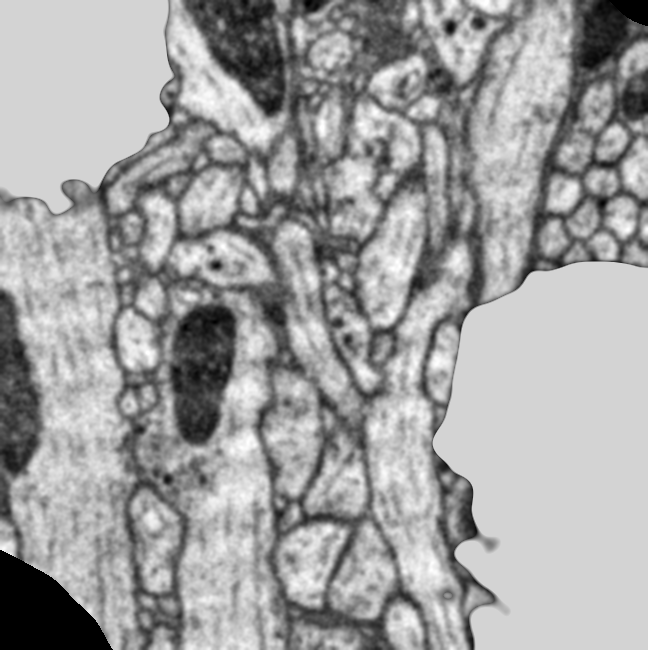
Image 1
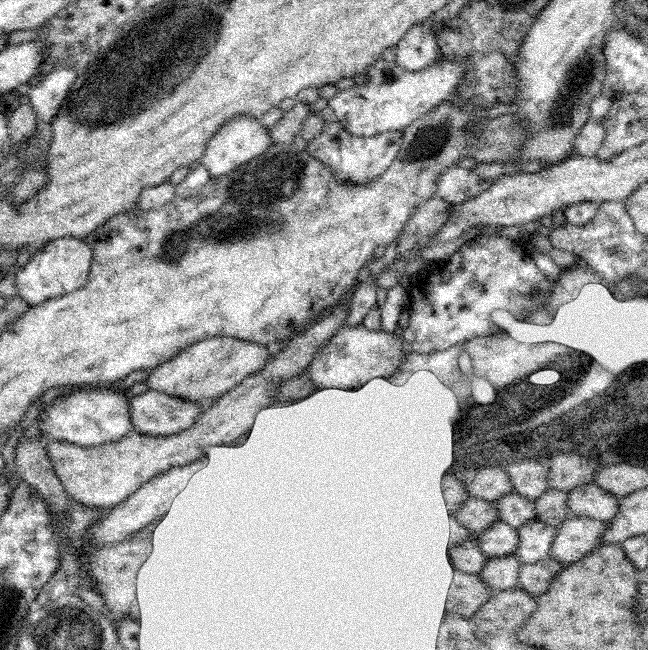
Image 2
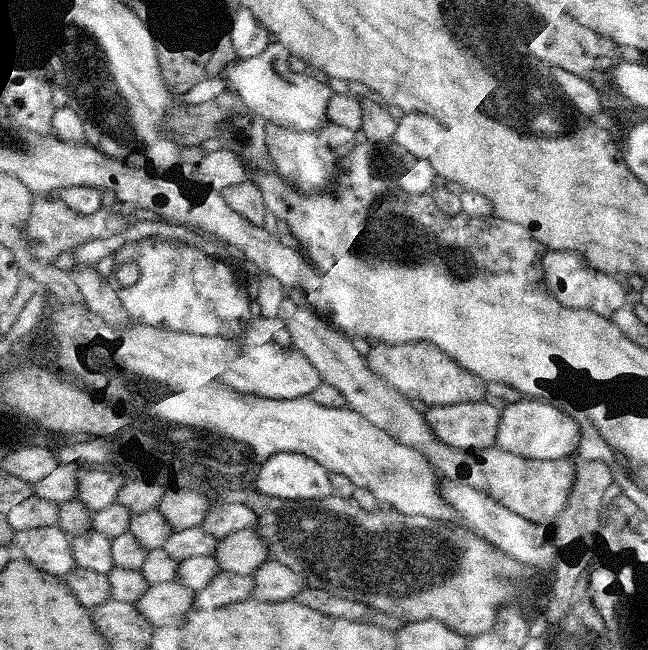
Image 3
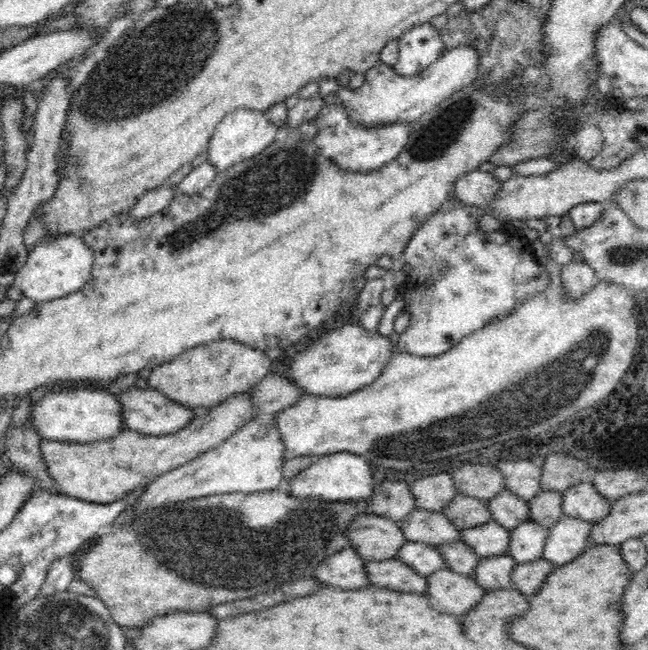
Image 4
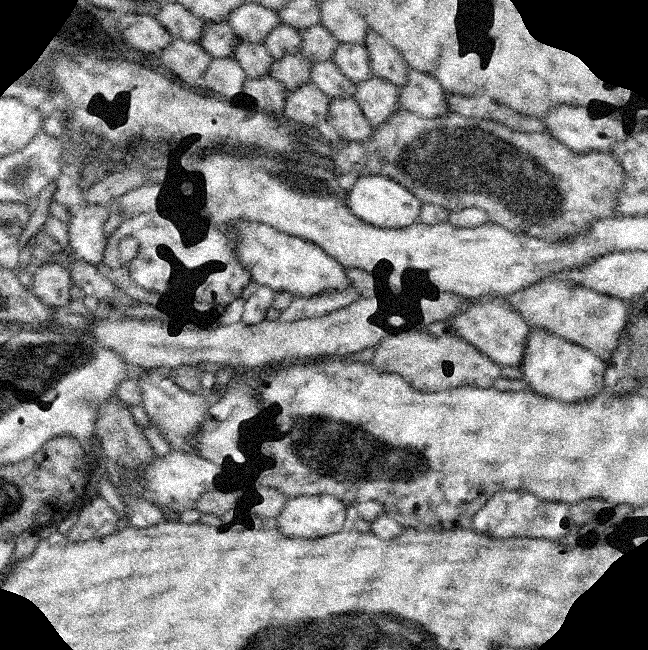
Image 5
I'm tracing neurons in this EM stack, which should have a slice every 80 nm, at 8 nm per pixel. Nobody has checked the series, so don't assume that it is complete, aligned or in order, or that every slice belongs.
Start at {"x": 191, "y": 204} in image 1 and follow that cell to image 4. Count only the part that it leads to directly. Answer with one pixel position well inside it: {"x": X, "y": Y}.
{"x": 478, "y": 189}

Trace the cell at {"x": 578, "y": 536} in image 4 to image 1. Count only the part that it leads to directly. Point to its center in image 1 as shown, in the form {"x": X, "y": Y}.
{"x": 640, "y": 169}

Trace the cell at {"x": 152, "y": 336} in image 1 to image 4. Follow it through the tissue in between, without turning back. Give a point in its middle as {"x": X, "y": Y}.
{"x": 243, "y": 134}

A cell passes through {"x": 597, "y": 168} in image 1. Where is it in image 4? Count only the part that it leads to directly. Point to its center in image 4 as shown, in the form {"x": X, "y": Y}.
{"x": 547, "y": 508}

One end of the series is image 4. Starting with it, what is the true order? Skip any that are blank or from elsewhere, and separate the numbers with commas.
4, 2, 3, 5, 1

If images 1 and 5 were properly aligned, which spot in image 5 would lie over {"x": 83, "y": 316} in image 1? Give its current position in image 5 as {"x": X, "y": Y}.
{"x": 290, "y": 564}

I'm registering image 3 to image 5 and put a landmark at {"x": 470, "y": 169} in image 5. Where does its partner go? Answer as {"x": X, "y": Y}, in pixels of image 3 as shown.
{"x": 346, "y": 547}

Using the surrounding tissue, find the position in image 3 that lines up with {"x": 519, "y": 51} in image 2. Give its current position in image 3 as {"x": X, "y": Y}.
{"x": 141, "y": 40}

